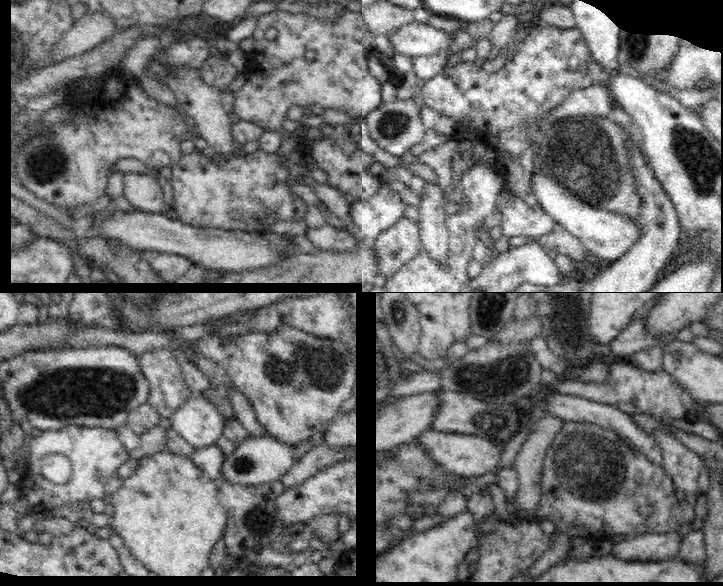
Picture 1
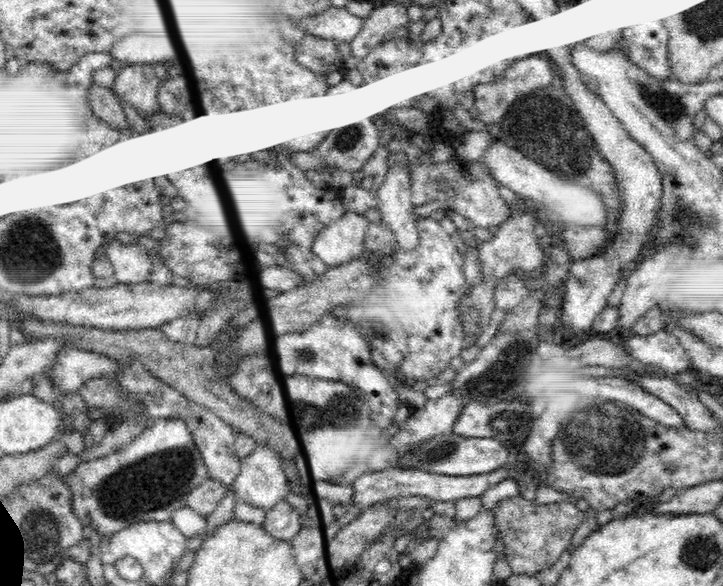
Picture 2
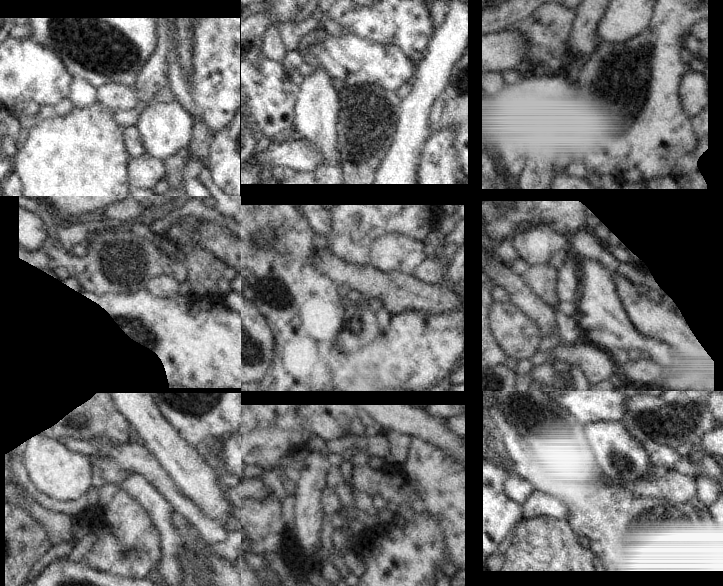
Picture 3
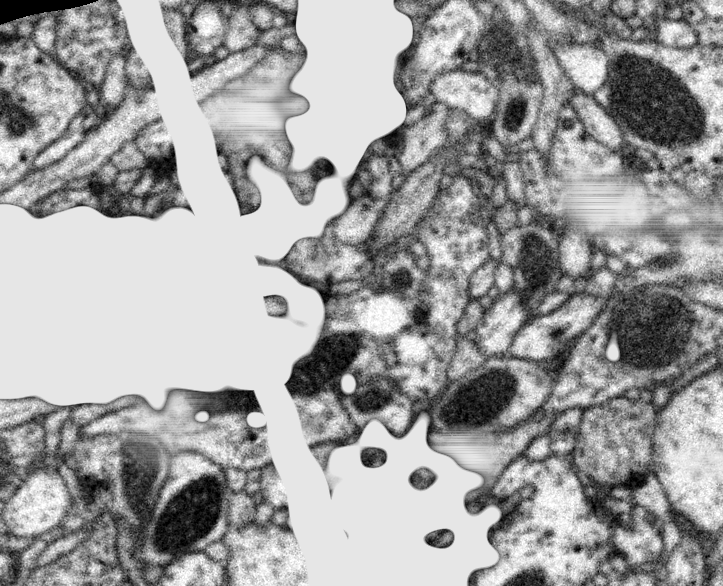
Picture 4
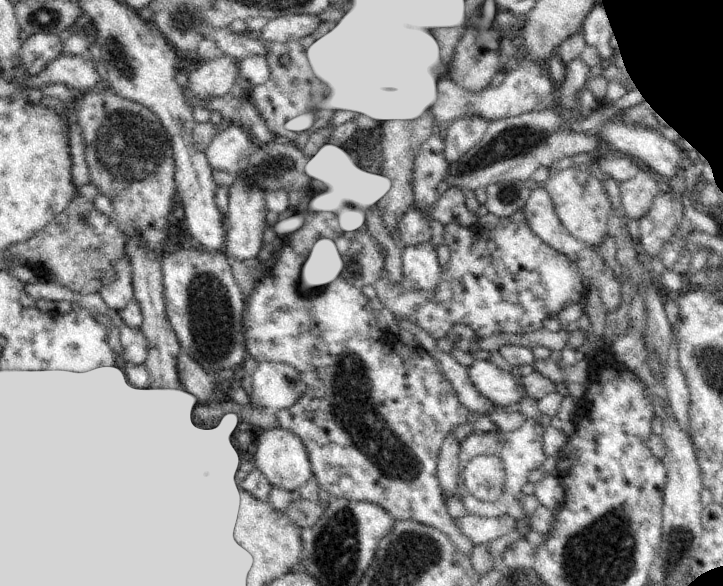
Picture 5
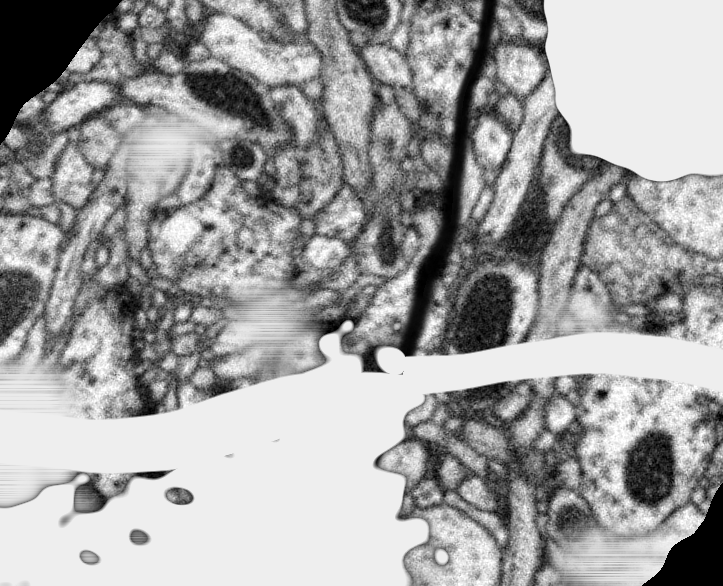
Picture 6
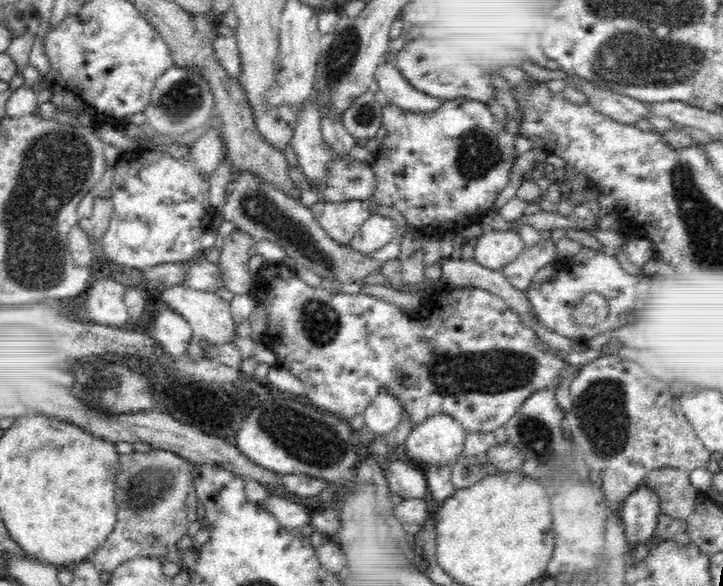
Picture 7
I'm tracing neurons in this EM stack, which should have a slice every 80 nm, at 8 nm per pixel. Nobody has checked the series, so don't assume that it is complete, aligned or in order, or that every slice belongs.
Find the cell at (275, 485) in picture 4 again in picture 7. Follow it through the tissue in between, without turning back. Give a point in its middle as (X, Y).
(438, 441)

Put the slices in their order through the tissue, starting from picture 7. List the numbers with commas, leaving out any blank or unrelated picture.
7, 6, 5, 4, 3, 2, 1

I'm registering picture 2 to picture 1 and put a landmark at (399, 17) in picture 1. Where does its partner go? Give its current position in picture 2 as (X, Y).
(321, 5)

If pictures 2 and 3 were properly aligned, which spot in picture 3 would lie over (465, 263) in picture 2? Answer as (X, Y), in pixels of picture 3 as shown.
(454, 355)

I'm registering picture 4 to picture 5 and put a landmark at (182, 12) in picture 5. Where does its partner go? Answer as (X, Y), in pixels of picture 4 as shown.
(700, 193)

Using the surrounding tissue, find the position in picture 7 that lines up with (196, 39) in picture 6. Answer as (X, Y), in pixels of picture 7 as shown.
(317, 11)

